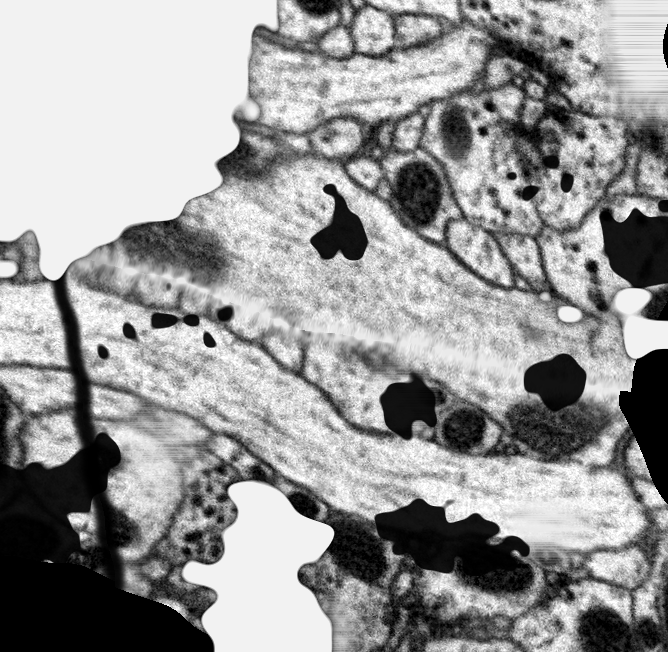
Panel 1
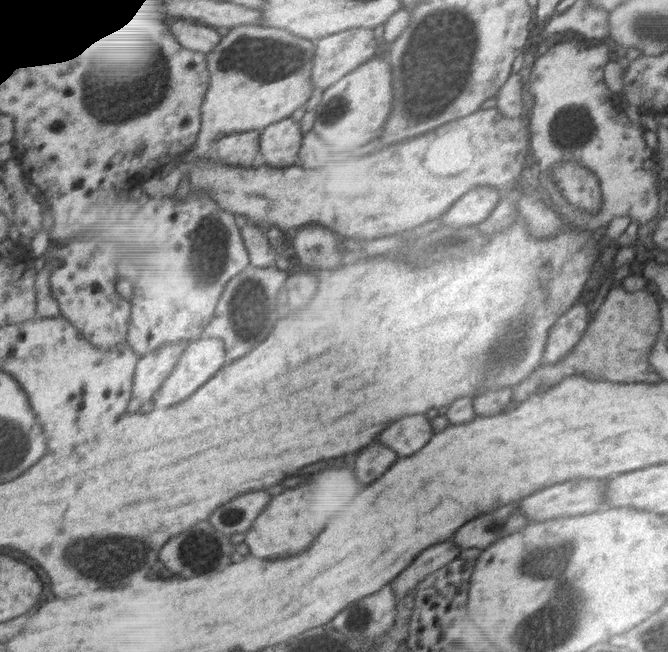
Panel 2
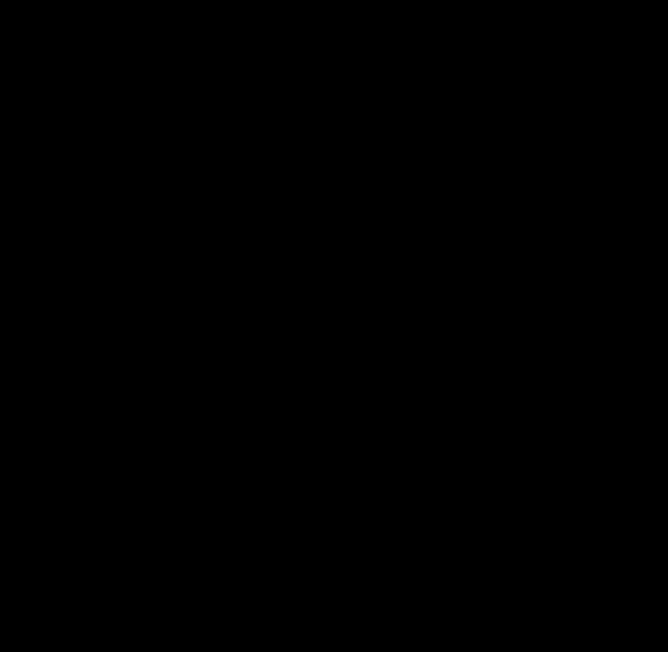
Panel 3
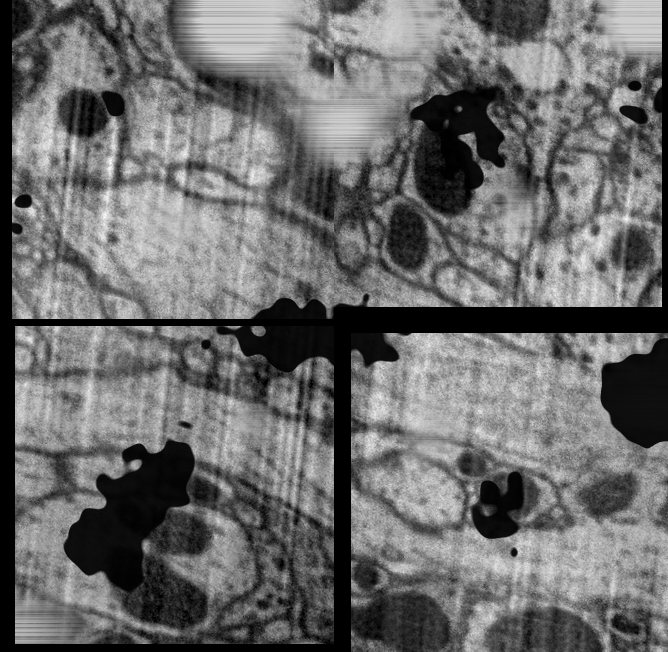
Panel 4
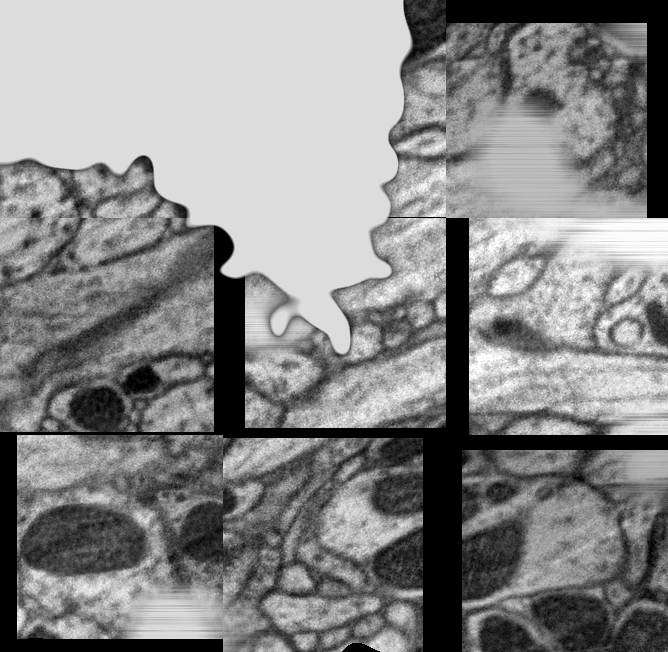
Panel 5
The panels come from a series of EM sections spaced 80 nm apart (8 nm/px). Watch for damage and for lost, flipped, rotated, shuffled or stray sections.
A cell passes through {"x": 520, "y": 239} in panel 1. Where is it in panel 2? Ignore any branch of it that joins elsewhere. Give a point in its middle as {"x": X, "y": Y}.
{"x": 154, "y": 369}

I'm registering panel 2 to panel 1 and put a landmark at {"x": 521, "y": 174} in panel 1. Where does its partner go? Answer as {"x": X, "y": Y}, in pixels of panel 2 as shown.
{"x": 146, "y": 296}

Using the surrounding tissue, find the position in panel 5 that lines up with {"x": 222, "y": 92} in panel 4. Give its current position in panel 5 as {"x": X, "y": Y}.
{"x": 426, "y": 48}

